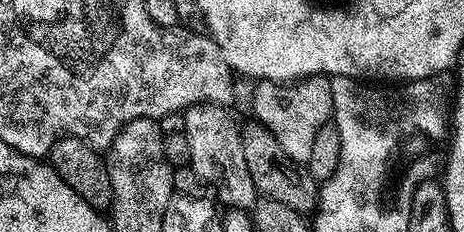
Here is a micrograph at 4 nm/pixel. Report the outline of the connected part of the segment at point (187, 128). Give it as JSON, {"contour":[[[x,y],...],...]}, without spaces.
{"contour":[[[199,103],[182,112],[181,130],[189,137],[189,166],[197,177],[219,194],[218,202],[227,209],[251,209],[255,206],[257,192],[253,177],[249,177],[249,165],[245,165],[245,149],[240,124],[235,124],[226,106],[217,103]]]}

